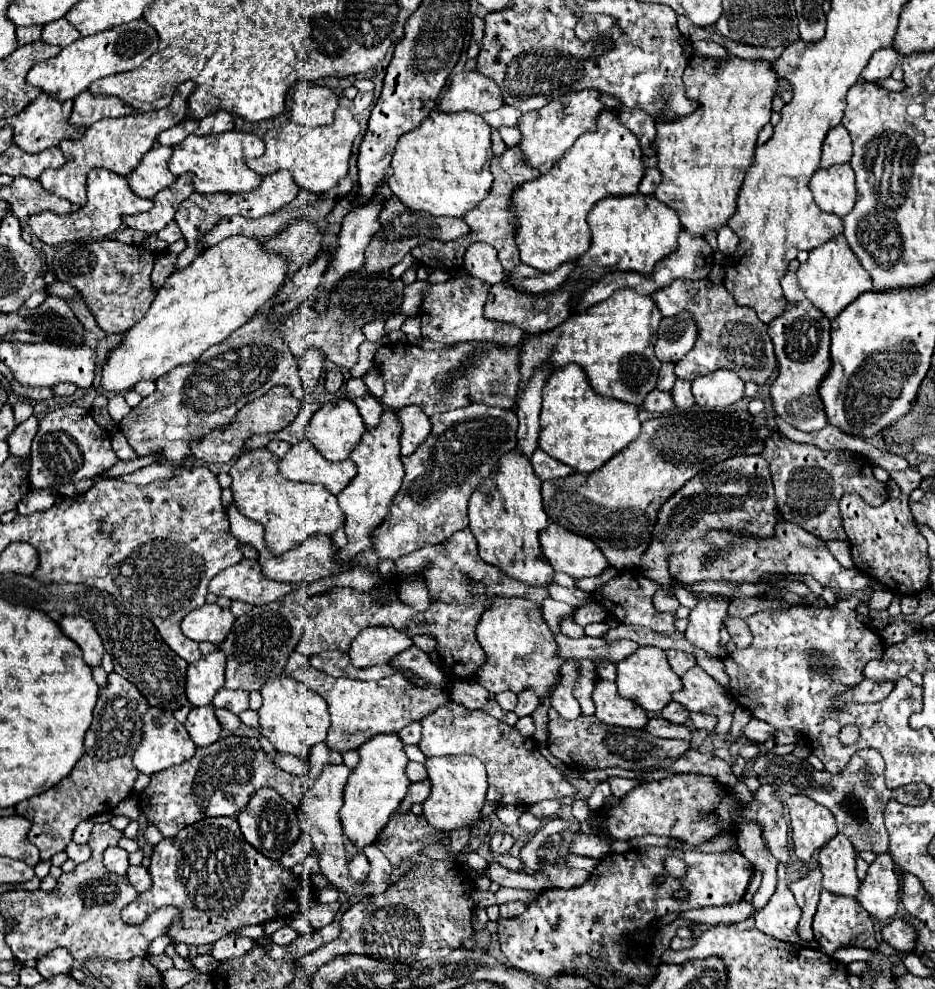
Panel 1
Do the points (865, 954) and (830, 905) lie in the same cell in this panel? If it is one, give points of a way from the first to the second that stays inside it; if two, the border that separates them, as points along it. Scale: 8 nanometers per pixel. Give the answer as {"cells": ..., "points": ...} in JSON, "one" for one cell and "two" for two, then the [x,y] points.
{"cells":"two","points":[[832,956],[838,949],[849,946],[857,946],[875,950]]}

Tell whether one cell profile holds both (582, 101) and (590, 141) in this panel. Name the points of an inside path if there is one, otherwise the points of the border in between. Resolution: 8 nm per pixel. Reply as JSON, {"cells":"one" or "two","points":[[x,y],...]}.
{"cells":"two","points":[[539,174],[546,174],[553,167],[553,164],[573,146],[577,138],[581,137],[581,134],[596,129],[597,118],[606,109]]}

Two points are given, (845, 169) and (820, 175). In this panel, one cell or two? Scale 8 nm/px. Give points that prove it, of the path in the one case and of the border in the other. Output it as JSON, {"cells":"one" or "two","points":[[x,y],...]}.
{"cells":"one","points":[[842,183]]}

